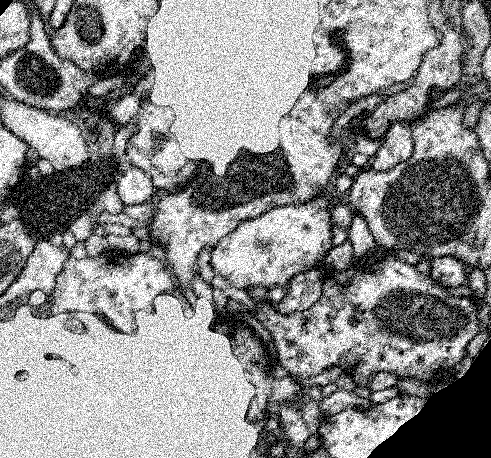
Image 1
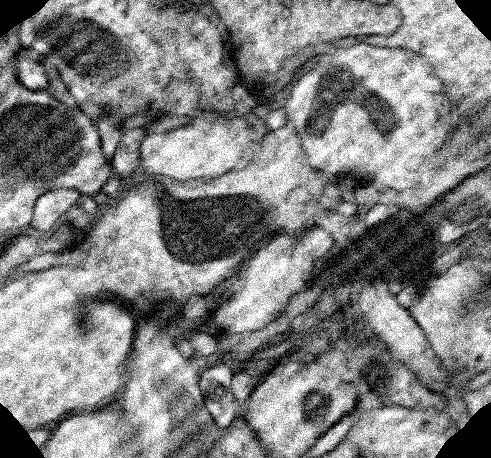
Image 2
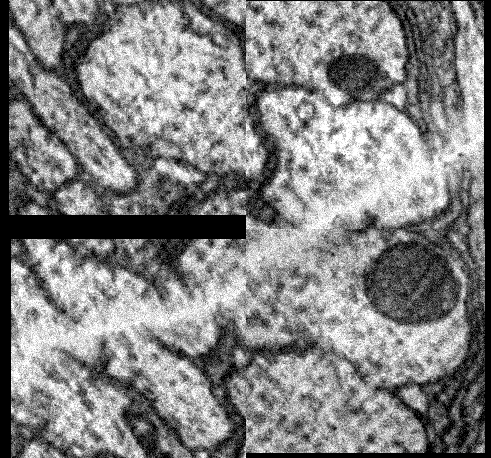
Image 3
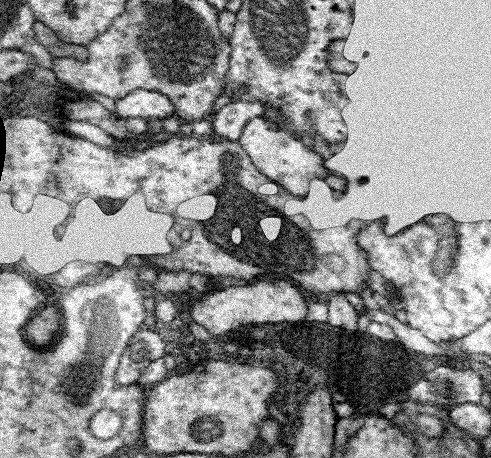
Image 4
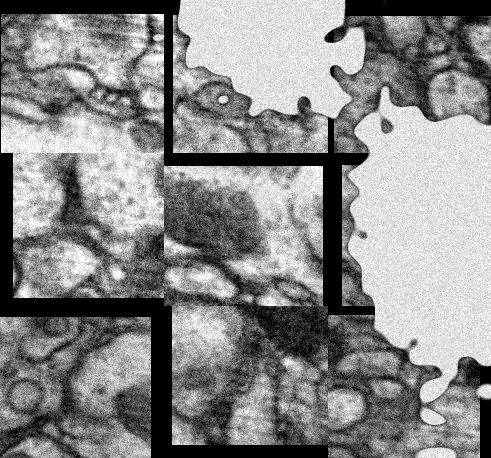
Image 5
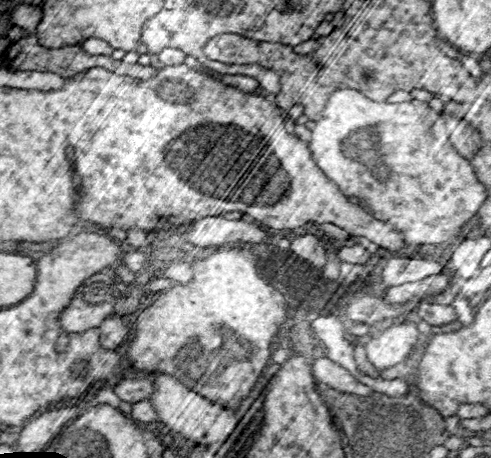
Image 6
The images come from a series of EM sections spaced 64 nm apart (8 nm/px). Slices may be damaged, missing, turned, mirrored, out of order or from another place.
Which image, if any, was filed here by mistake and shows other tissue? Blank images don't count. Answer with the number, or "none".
3

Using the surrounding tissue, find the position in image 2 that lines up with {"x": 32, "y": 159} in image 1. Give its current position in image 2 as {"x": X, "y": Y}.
{"x": 405, "y": 296}

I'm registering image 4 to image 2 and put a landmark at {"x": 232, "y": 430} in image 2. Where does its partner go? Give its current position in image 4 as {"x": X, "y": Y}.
{"x": 125, "y": 390}

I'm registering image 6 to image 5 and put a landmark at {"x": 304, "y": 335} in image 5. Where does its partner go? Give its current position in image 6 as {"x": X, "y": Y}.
{"x": 332, "y": 298}

